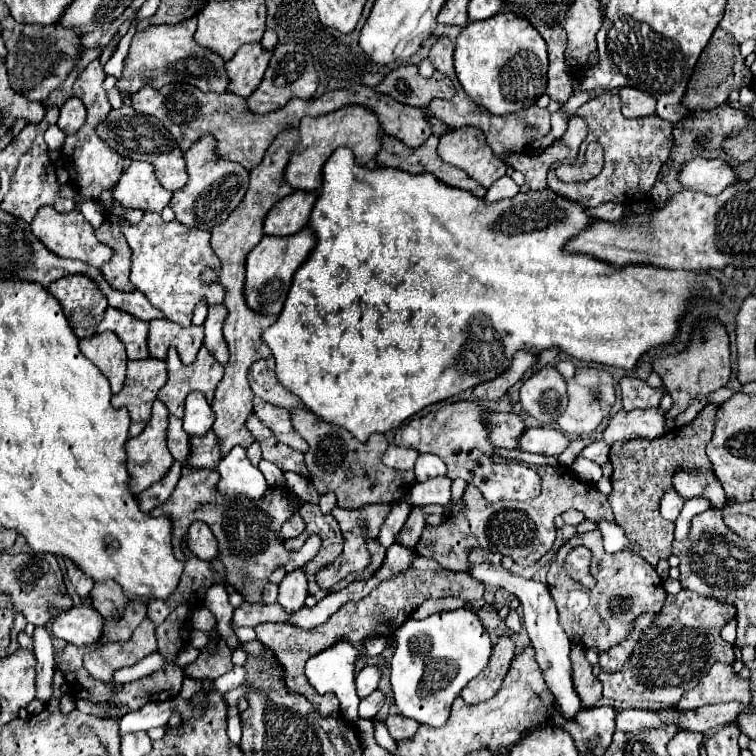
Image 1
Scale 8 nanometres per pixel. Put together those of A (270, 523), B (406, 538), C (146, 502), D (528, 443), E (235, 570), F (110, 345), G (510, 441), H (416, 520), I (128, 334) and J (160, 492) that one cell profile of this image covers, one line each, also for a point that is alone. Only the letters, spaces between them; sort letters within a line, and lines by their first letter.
A E
B H
C J
D
F
G
I

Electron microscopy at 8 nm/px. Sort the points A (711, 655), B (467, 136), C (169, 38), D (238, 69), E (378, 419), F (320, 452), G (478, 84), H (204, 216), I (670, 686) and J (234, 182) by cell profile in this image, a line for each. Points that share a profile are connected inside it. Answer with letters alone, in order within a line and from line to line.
A I
B
C
D
E
F
G
H J

